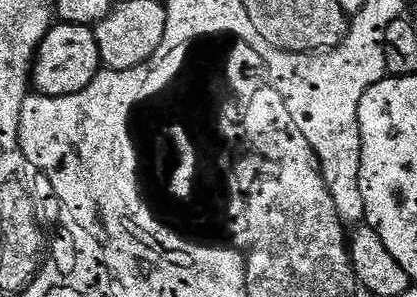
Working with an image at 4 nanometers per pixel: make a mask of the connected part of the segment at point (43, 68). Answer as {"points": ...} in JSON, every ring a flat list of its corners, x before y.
{"points":[[53,23,52,29,36,50,34,61,34,88,46,96,64,96,80,92,101,71,102,61,96,33,87,23]]}

